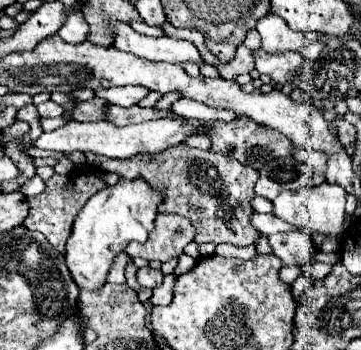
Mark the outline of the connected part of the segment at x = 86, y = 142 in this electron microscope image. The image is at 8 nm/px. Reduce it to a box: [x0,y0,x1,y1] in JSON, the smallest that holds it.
[32,119,194,159]

